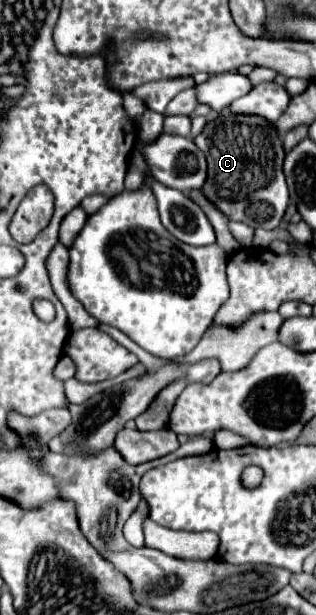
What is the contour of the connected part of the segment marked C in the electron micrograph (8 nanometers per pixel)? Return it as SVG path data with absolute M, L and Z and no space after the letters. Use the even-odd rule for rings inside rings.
M223 115L205 125L195 145L207 157L207 183L201 191L227 219L243 221L253 229L273 229L281 223L289 191L281 171L285 151L271 123L255 115Z

